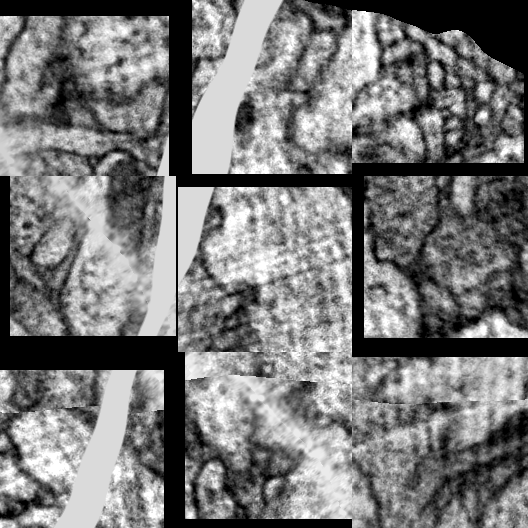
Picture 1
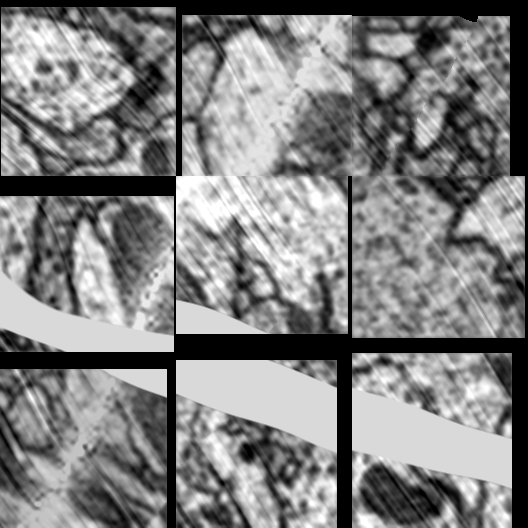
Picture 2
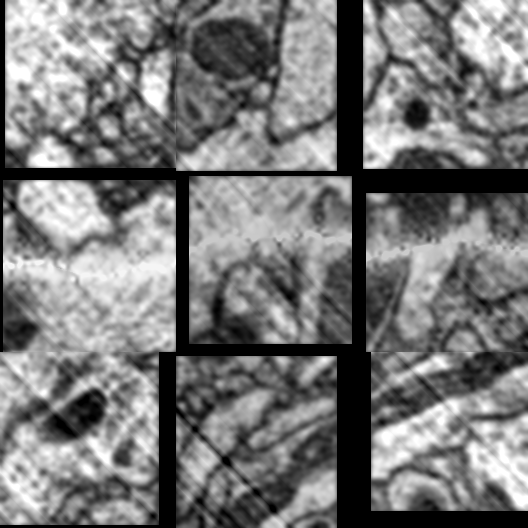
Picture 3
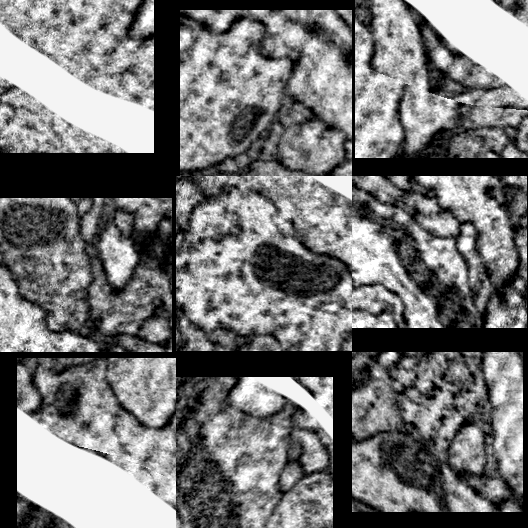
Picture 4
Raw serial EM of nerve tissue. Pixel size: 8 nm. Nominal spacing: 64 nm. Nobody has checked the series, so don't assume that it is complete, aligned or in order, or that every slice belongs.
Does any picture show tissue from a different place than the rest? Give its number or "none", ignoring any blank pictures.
none

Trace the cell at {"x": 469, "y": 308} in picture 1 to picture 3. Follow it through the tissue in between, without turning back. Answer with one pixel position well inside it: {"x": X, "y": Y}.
{"x": 108, "y": 125}

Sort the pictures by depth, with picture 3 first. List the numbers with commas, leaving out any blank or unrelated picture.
3, 2, 4, 1

